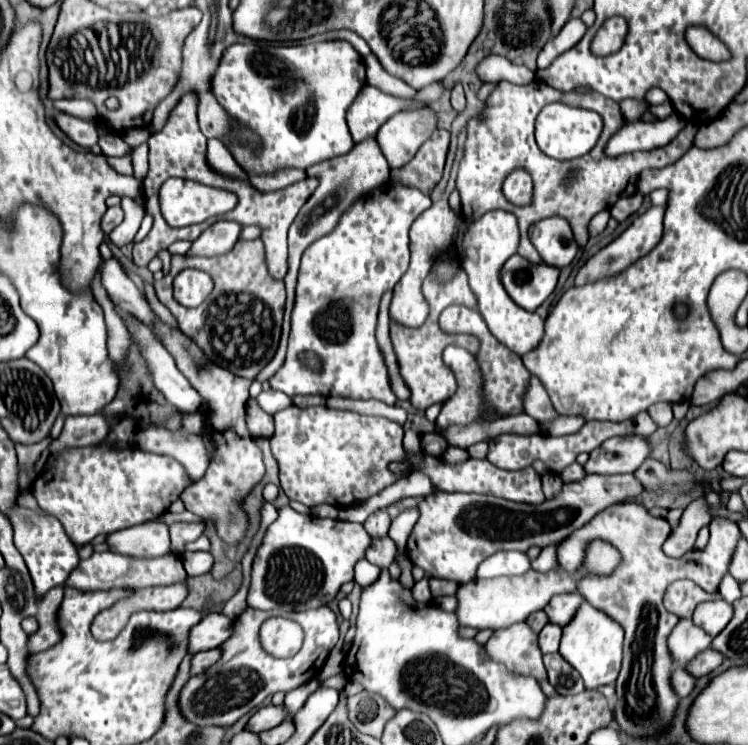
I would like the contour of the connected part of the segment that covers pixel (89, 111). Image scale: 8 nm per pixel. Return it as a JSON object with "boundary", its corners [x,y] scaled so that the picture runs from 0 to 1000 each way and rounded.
{"boundary":[[[80,133],[80,136],[72,136],[72,144],[78,149],[86,149],[91,154],[102,154],[102,157],[110,157],[118,162],[128,162],[128,157],[131,157],[126,138],[120,138],[115,133]]]}

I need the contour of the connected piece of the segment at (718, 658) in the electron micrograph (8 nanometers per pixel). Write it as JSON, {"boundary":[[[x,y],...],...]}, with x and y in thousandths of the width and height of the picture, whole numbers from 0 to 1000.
{"boundary":[[[952,868],[936,874],[936,879],[930,879],[930,885],[920,887],[917,893],[917,901],[928,909],[939,909],[939,906],[947,906],[952,903],[957,895],[963,895],[965,890],[965,879],[960,874],[955,874]]]}

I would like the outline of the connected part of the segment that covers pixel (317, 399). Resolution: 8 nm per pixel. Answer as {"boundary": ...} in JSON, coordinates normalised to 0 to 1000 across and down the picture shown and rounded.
{"boundary":[[[398,530],[390,533],[393,544],[398,546],[414,546],[414,544],[436,544],[436,536],[430,530]]]}

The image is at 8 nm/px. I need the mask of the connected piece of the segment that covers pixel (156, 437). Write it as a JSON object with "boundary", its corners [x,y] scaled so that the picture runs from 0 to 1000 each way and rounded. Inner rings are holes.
{"boundary":[[[198,573],[193,579],[182,581],[179,600],[187,600],[187,605],[203,605],[203,608],[219,608],[225,613],[233,613],[241,619],[251,638],[265,646],[273,632],[278,630],[278,608],[273,603],[273,595],[267,584],[257,581],[227,581],[222,576]]]}

